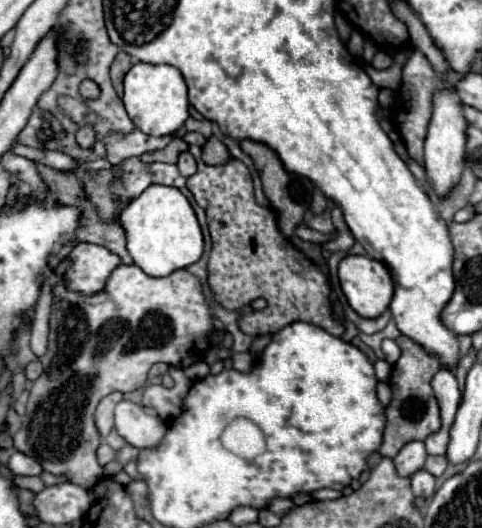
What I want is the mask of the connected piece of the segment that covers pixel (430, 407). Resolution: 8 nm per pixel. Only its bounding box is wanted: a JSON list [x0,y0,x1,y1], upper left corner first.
[377,335,441,457]

